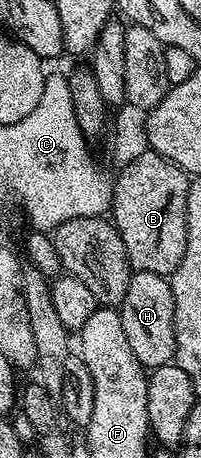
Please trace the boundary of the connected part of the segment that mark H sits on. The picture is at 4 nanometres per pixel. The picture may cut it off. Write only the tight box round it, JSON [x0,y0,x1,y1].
[121,272,175,370]

